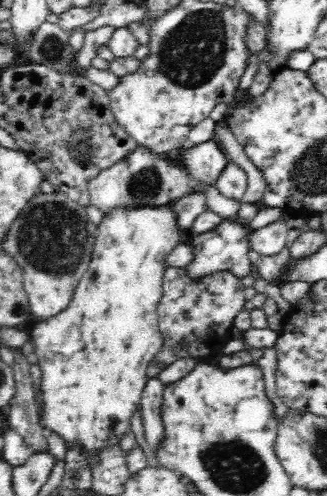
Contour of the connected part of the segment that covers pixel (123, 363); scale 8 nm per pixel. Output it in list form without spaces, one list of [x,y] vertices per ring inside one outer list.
[[[165,205],[163,209],[117,210],[116,213],[104,217],[98,228],[99,236],[94,238],[92,260],[89,262],[89,267],[83,273],[81,280],[75,286],[73,298],[70,299],[65,310],[61,310],[61,312],[54,314],[45,321],[35,323],[30,335],[34,352],[37,353],[37,364],[42,372],[39,390],[41,390],[41,404],[43,404],[43,407],[38,408],[40,410],[39,423],[46,432],[51,431],[63,438],[67,452],[80,450],[82,456],[85,457],[86,465],[90,466],[90,470],[95,469],[96,465],[99,464],[99,454],[103,450],[119,445],[119,440],[131,430],[131,416],[137,410],[140,410],[139,403],[147,380],[147,368],[164,346],[164,338],[158,328],[158,314],[156,311],[157,304],[161,300],[161,284],[163,272],[166,269],[164,263],[167,256],[175,249],[175,246],[178,246],[181,242],[181,231],[177,227],[172,205]]]

